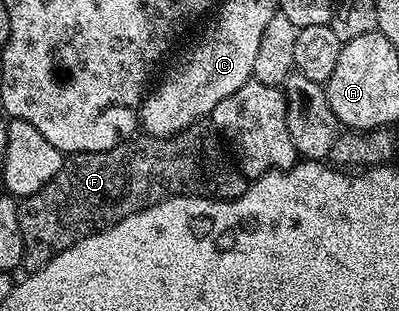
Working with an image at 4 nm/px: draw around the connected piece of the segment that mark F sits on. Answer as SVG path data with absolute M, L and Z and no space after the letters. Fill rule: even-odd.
M198 121L194 123L192 127L184 127L184 129L176 131L173 135L154 137L152 135L142 134L140 136L141 139L137 138L138 137L133 137L124 143L116 143L114 147L106 151L80 151L78 155L69 155L68 158L62 162L59 173L55 173L55 177L51 177L51 181L47 181L47 185L43 185L43 189L39 189L39 193L31 193L30 195L24 196L24 198L18 202L19 233L23 233L23 249L25 250L23 267L26 272L32 273L38 271L40 267L50 263L59 253L63 253L63 249L75 245L83 237L93 235L96 231L107 229L111 225L123 221L123 217L131 217L131 213L142 211L145 207L160 203L163 199L168 199L174 195L199 195L206 199L215 200L238 199L246 189L246 176L241 174L241 168L238 167L236 162L231 158L226 144L222 142L216 130L214 130L208 122Z

